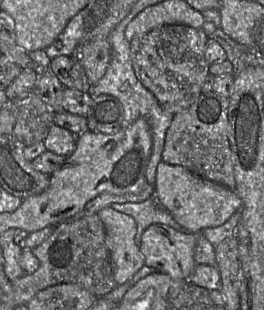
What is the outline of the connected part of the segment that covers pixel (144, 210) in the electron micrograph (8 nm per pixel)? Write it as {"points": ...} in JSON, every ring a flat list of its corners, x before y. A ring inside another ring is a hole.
{"points":[[155,196,142,202,113,203,113,209,125,213,134,218,137,224,135,243,139,247,143,232,152,224,169,225,175,230,189,233,187,229,177,223,172,215,160,206]]}

